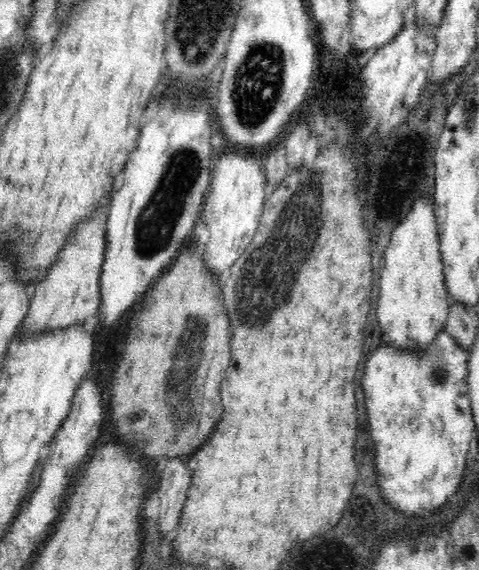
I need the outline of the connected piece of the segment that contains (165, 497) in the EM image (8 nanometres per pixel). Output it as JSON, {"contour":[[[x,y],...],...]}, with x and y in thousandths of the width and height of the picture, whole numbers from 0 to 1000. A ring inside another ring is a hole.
{"contour":[[[374,802],[349,805],[336,828],[328,870],[332,870],[332,935],[349,942],[376,918],[382,889],[390,877],[390,863],[399,853],[401,826]]]}

